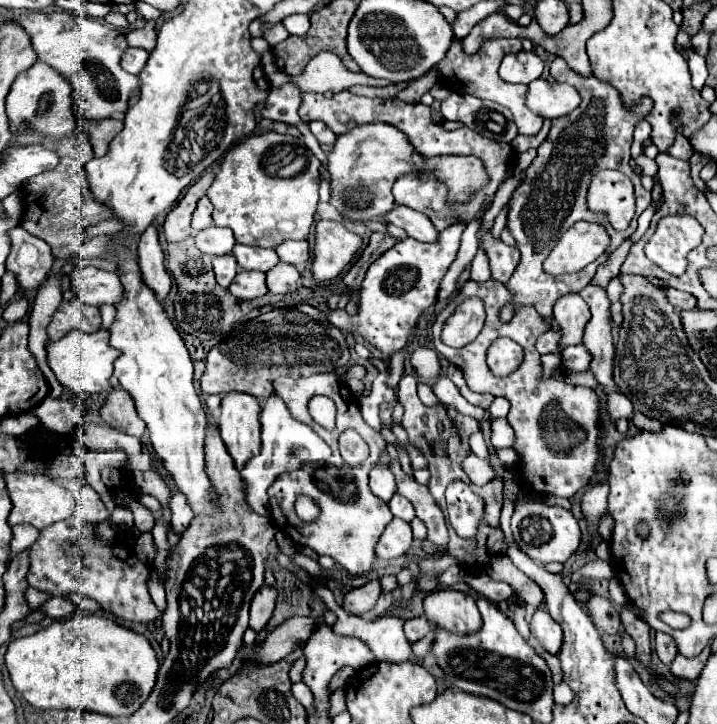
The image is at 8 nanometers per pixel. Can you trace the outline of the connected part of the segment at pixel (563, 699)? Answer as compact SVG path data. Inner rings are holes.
M561 683L561 685L555 685L555 703L561 703L561 705L567 705L573 701L573 689L567 685L567 683Z

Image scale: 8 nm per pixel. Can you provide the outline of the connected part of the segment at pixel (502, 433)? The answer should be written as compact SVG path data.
M493 419L491 427L493 427L491 443L495 449L511 447L515 443L515 431L511 431L511 425L505 419Z

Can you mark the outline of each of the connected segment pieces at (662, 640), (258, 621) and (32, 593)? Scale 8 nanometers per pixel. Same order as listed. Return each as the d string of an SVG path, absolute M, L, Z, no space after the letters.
M657 631L655 633L655 651L657 651L657 657L661 659L661 663L671 665L671 661L677 655L677 647L675 647L675 641L671 639L671 635Z
M263 585L263 587L255 593L253 603L251 603L251 611L249 611L249 615L251 615L249 627L251 627L253 631L259 633L261 629L265 629L267 621L269 621L271 615L273 615L275 601L277 601L277 591L275 591L273 587Z
M29 587L29 589L25 591L25 601L27 601L27 605L29 605L31 609L37 609L37 607L43 605L47 599L49 599L49 595L43 595L43 591L35 591L33 587Z

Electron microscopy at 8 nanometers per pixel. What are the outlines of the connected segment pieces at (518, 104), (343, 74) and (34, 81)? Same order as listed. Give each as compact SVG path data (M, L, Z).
M453 39L445 59L441 59L433 69L437 71L437 77L441 81L447 81L447 63L451 63L451 71L455 75L455 79L465 87L465 91L469 95L475 95L479 99L491 99L491 101L497 101L505 107L511 109L511 113L515 115L515 123L519 127L519 133L521 135L537 135L541 125L543 125L543 117L535 115L527 105L525 105L525 95L527 95L527 85L511 85L511 83L505 83L499 75L497 75L497 69L501 63L501 59L507 55L507 53L513 53L513 51L519 51L521 49L521 41L519 39L487 39L481 43L479 51L473 53L473 55L467 55L463 51L463 43L459 39Z
M329 51L313 57L305 67L305 71L297 77L287 77L285 73L267 75L271 87L279 87L289 79L293 79L303 91L317 91L317 93L339 93L353 85L365 85L365 79L369 83L369 77L365 77L365 73L349 71L341 63L341 59Z
M37 61L29 71L25 71L15 79L7 95L5 107L7 107L9 127L17 129L19 123L27 123L31 129L39 133L53 135L55 153L59 155L59 165L55 167L55 171L47 171L23 181L21 199L23 199L25 213L21 217L21 227L41 237L45 243L49 243L55 259L67 259L71 255L105 257L111 251L111 235L97 235L81 245L81 235L85 235L85 231L91 225L97 225L103 219L111 219L109 213L111 209L95 201L91 193L85 165L93 159L93 149L87 137L83 137L81 141L81 137L75 133L79 123L77 123L77 115L73 113L71 93L73 93L71 83L67 83L67 79L63 79L47 63Z

